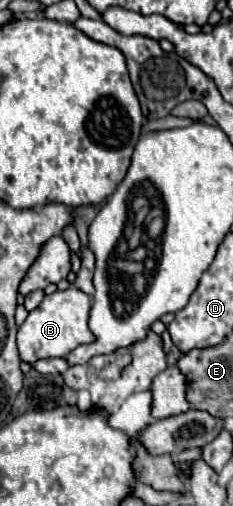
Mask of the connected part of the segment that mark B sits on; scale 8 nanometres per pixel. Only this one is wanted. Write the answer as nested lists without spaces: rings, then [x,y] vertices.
[[[75,286],[45,296],[43,302],[35,310],[31,310],[25,322],[17,328],[19,358],[33,366],[37,360],[67,356],[79,344],[91,342],[93,334],[87,326],[89,310],[91,310],[91,298],[85,292],[79,292]]]

